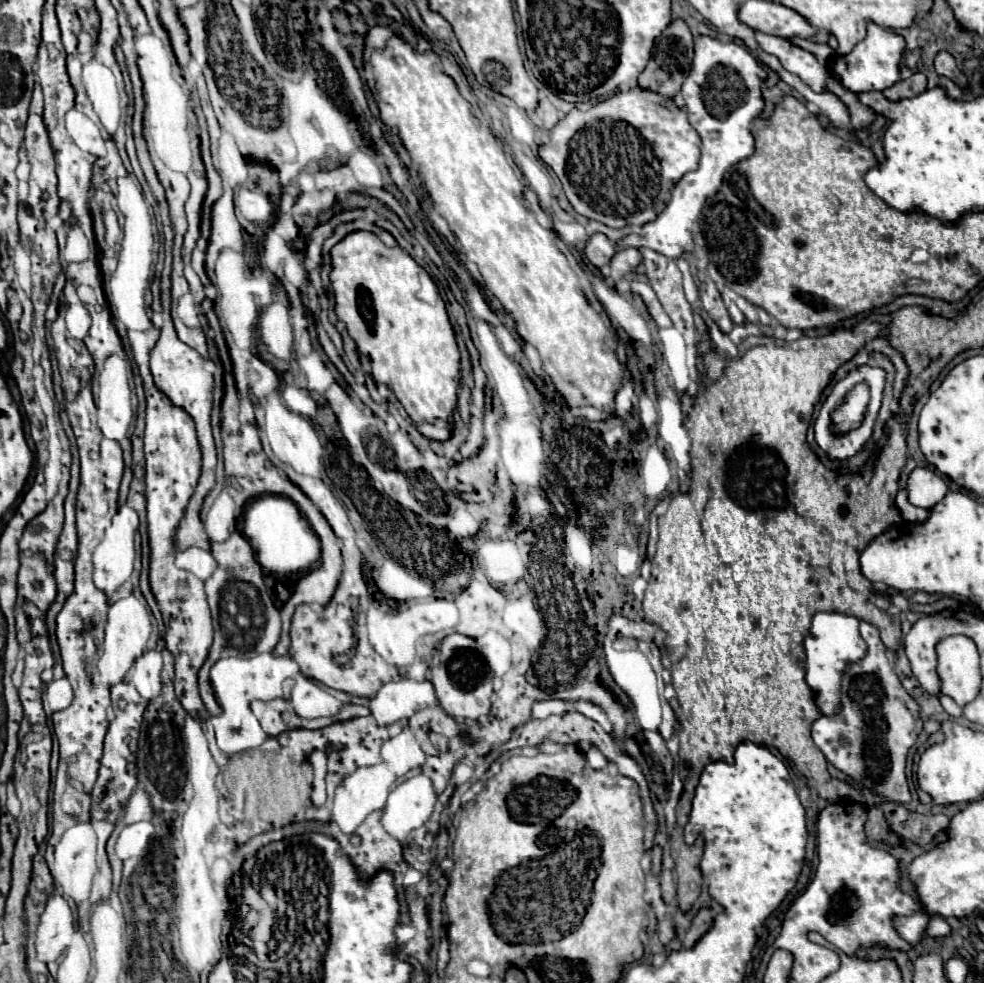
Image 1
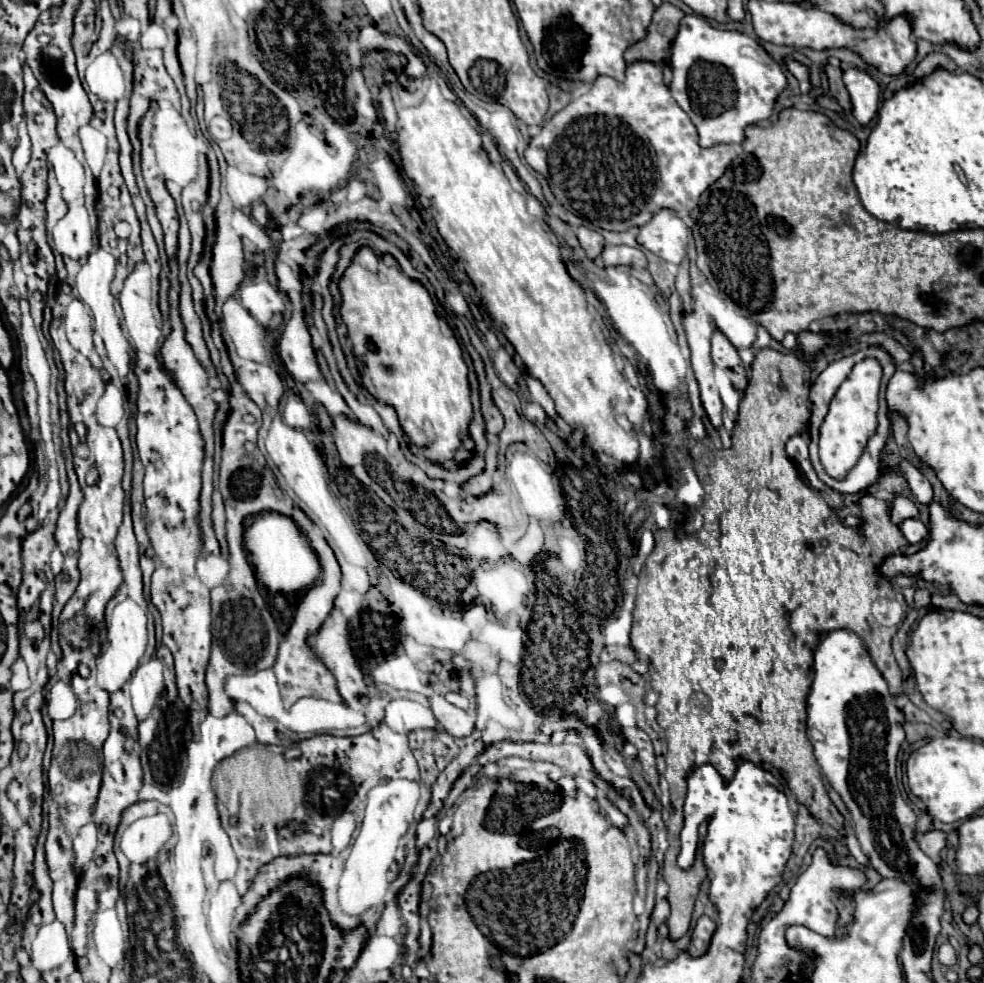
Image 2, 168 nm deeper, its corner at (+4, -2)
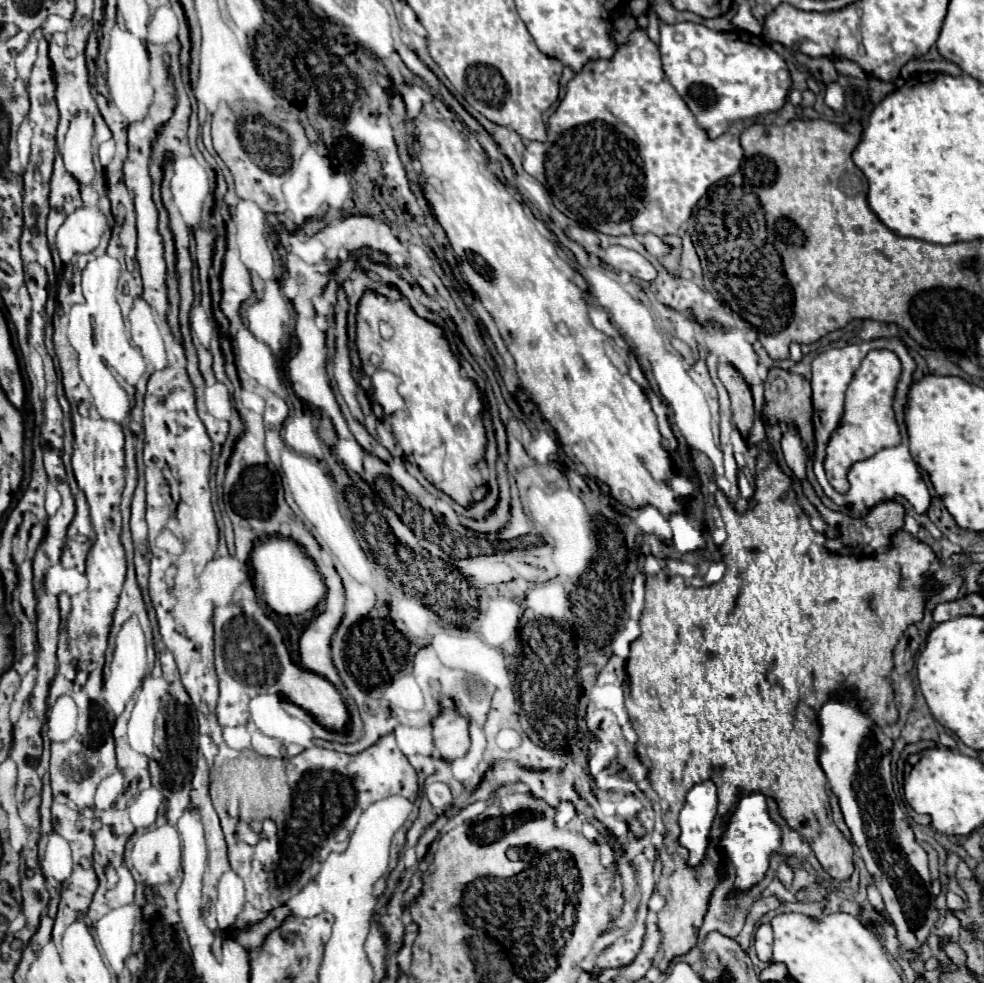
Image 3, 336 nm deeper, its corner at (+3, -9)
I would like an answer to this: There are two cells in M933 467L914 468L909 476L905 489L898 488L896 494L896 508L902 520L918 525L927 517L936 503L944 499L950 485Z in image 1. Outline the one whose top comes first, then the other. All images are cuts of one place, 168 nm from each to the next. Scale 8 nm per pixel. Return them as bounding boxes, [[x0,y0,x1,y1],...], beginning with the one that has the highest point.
[[906,467,950,510],[895,488,930,525]]

